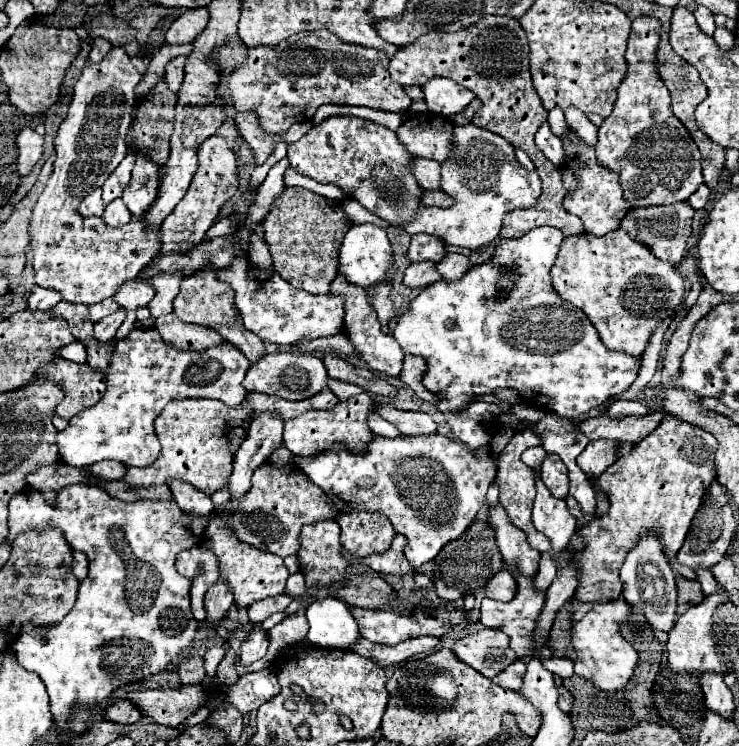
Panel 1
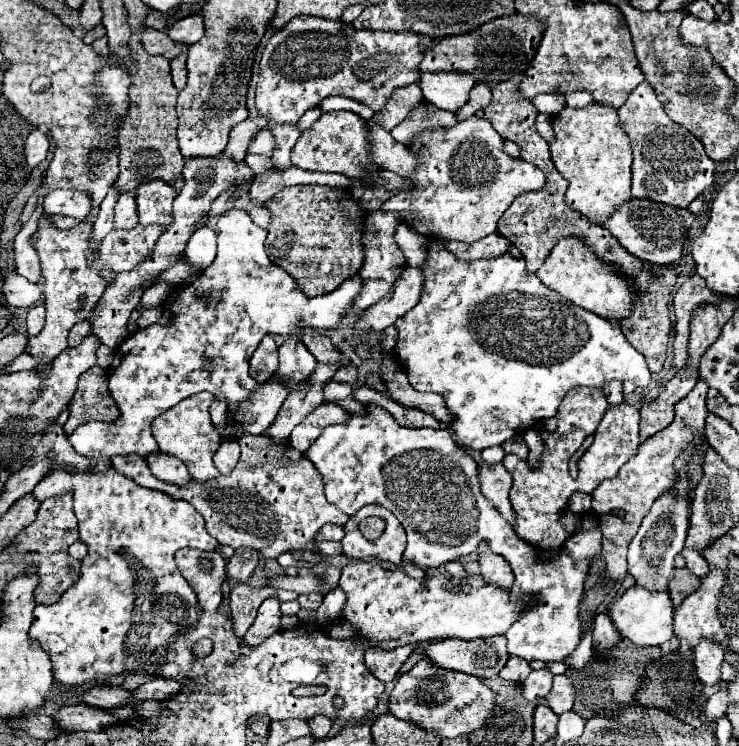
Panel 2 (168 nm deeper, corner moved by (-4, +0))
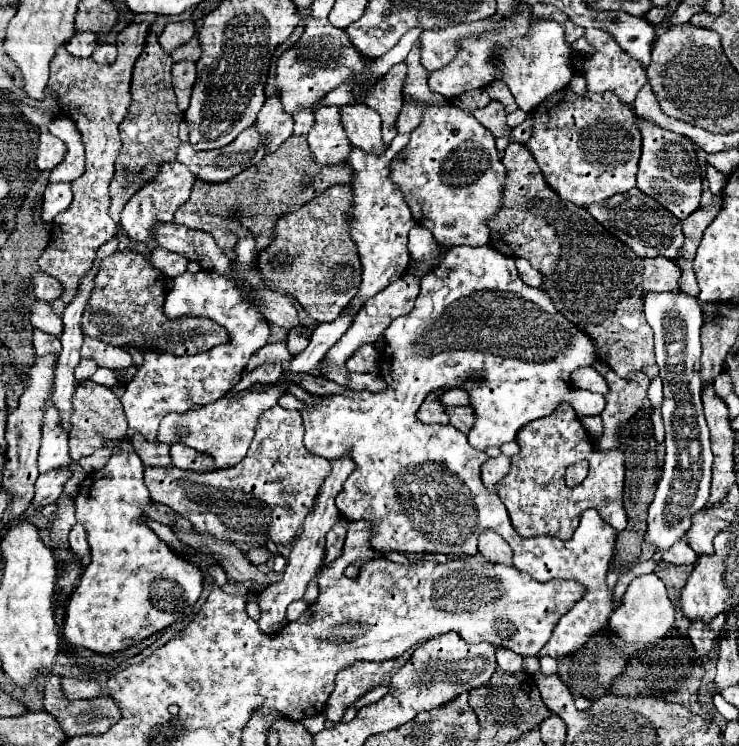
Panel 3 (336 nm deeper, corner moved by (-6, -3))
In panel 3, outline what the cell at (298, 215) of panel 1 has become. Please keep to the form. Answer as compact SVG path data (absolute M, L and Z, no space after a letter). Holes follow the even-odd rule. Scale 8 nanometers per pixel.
M333 185L297 211L277 219L271 245L259 253L259 269L277 291L293 295L317 323L333 321L357 293L361 263L351 239L351 185Z

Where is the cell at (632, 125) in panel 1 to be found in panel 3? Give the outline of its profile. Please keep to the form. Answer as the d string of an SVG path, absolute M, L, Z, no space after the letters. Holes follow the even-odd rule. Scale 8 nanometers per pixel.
M635 117L635 125L641 131L643 143L637 171L637 189L669 209L675 217L685 219L699 207L699 199L703 193L703 177L697 163L695 143L685 135L665 131L663 127L645 117Z

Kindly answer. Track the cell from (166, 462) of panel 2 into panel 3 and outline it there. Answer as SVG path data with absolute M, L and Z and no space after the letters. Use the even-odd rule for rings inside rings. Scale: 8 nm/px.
M139 433L133 435L131 439L131 445L135 447L137 455L141 457L141 461L145 465L151 465L151 467L171 467L173 461L171 461L171 455L169 455L169 445L165 443L147 443L143 441L143 437L139 437Z

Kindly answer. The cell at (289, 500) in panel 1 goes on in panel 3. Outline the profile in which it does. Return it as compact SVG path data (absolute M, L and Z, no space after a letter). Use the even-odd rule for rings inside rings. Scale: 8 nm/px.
M279 405L263 413L263 419L257 425L257 433L251 441L251 447L245 459L233 467L217 469L211 473L183 471L177 467L155 469L143 467L143 481L153 497L153 501L169 505L173 511L187 517L199 533L207 533L217 541L229 543L249 543L249 545L291 545L303 527L303 521L313 513L315 499L321 491L323 481L331 475L331 463L319 455L313 455L303 445L303 417L299 411L289 411Z

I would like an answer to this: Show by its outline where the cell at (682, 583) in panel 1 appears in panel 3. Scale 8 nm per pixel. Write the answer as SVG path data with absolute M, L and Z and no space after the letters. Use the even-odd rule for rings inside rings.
M667 565L667 567L657 567L655 569L659 579L667 585L667 591L669 591L669 599L671 601L677 601L679 595L681 595L681 589L685 587L693 567L685 567L685 565Z

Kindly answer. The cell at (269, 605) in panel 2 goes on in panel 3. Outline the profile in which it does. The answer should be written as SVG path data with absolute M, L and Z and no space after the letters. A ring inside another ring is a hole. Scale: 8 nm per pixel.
M351 459L331 461L331 477L327 477L327 485L323 485L323 493L319 493L319 501L315 501L315 513L311 513L311 517L307 517L307 521L303 523L303 531L301 531L299 539L291 547L285 573L275 583L267 585L261 591L261 597L259 597L261 619L257 621L261 633L271 633L273 629L277 629L277 627L281 627L285 623L287 605L305 595L307 583L311 579L315 579L315 575L323 567L323 563L325 563L325 535L335 525L339 517L339 511L335 509L335 493L339 493L343 481L347 479L347 475L351 475L351 471L353 471L353 461Z

